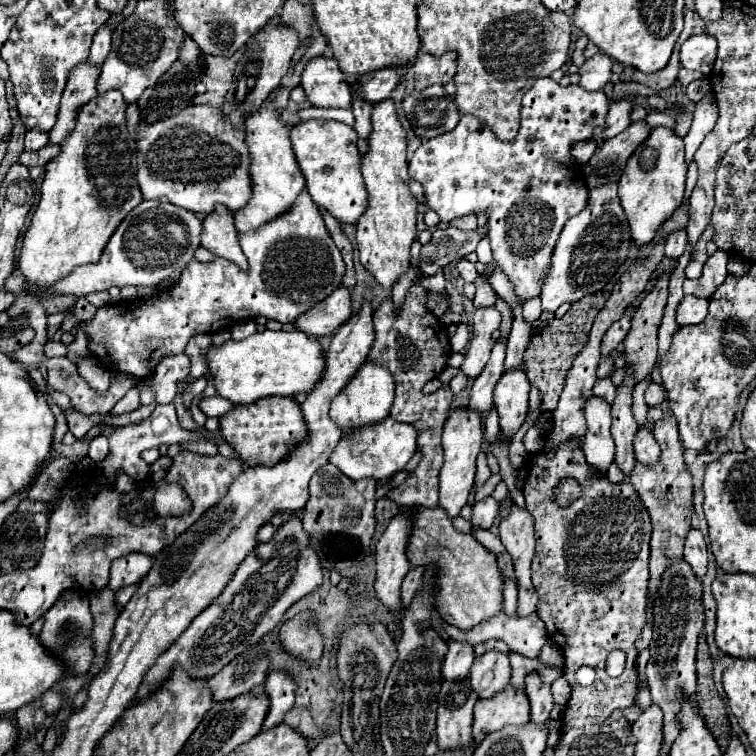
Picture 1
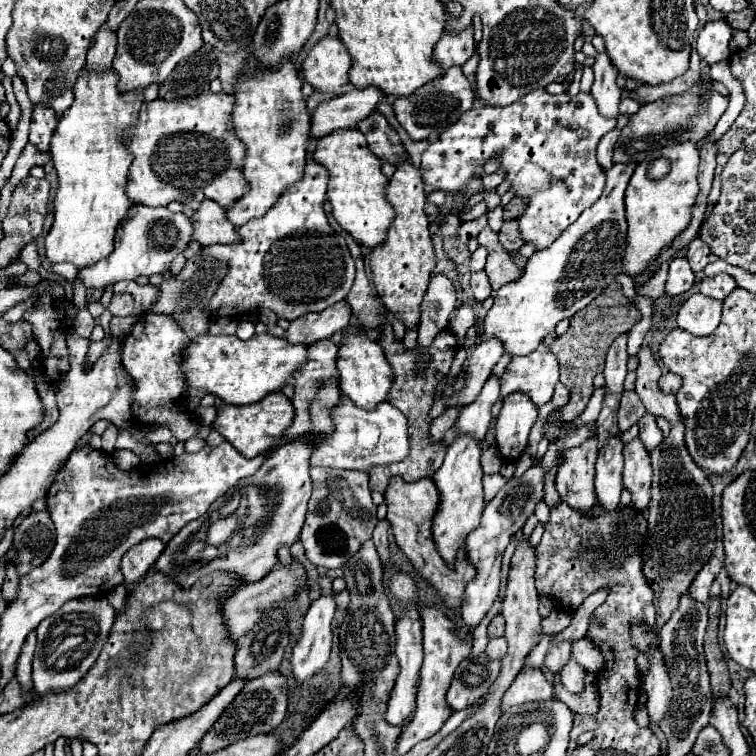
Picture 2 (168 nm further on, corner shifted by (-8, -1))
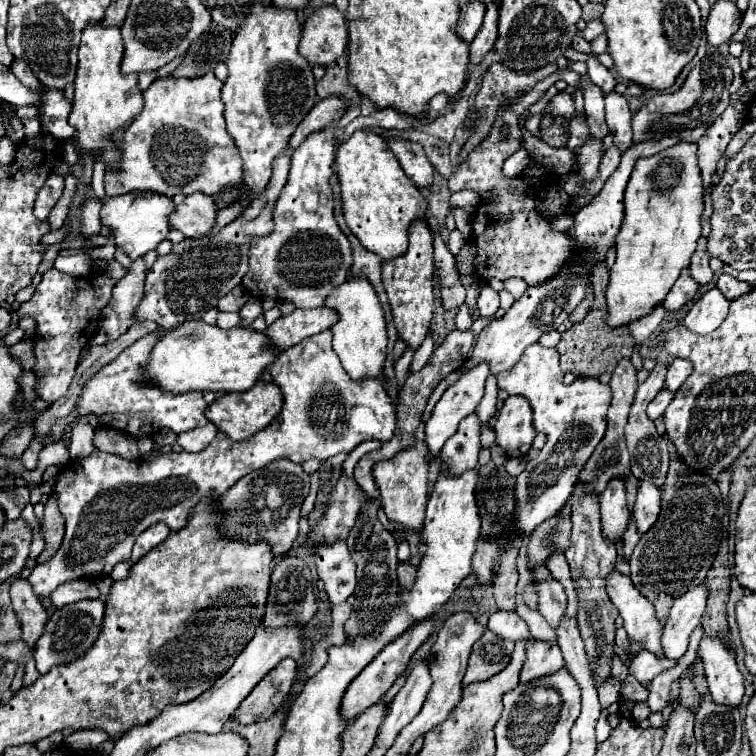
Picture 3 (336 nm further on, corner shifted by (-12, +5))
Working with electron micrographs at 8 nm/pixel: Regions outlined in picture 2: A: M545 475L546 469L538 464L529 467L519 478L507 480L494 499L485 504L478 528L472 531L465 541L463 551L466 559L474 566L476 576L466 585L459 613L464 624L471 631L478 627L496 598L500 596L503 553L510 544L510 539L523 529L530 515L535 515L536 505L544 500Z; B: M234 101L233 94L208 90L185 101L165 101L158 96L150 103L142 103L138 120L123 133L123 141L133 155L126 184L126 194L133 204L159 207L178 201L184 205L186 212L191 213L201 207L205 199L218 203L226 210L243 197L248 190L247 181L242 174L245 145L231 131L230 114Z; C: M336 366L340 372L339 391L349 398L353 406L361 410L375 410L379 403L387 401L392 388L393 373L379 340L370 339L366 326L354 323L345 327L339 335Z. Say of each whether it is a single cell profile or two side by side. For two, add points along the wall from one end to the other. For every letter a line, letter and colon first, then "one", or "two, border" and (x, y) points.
A: one
B: one
C: one

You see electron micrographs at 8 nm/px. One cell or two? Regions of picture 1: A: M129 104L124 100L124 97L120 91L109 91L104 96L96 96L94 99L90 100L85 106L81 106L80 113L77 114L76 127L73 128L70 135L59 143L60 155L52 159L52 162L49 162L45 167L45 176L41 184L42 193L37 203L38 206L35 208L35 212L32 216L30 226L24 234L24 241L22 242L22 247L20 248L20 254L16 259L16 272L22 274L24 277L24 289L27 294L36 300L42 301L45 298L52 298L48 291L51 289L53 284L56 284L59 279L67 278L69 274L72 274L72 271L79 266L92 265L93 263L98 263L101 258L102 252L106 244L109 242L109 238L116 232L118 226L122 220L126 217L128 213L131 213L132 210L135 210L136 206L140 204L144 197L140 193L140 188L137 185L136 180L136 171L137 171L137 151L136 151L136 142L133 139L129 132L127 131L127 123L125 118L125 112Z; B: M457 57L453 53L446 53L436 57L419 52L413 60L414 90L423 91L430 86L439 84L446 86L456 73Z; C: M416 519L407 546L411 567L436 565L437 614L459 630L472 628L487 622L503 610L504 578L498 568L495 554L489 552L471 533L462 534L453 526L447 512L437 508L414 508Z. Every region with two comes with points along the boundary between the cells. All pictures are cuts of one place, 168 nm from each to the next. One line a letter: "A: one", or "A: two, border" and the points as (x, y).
A: one
B: one
C: one

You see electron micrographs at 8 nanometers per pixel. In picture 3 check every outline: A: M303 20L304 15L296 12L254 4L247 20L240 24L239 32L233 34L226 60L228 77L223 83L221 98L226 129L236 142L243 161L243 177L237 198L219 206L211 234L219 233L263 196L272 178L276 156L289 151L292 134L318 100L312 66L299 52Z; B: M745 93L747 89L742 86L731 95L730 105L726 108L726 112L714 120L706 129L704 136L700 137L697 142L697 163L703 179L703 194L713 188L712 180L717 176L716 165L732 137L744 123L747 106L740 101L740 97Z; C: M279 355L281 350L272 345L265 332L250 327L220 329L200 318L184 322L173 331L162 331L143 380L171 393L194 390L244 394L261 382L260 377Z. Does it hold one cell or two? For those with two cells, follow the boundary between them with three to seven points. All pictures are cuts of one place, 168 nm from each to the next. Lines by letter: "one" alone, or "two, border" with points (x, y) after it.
A: one
B: one
C: one

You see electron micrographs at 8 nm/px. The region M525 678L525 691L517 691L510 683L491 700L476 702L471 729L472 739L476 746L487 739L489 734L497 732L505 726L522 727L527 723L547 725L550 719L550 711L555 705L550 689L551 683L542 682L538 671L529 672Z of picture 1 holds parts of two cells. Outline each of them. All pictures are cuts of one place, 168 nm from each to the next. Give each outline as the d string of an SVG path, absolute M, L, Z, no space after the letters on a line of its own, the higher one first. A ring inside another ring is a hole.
M538 671L525 677L525 694L530 703L530 720L533 725L547 725L550 711L555 703L551 694L551 683L542 682Z
M513 684L491 700L476 702L473 710L472 739L480 745L489 734L505 726L522 727L529 723L530 703L525 691L517 691Z

